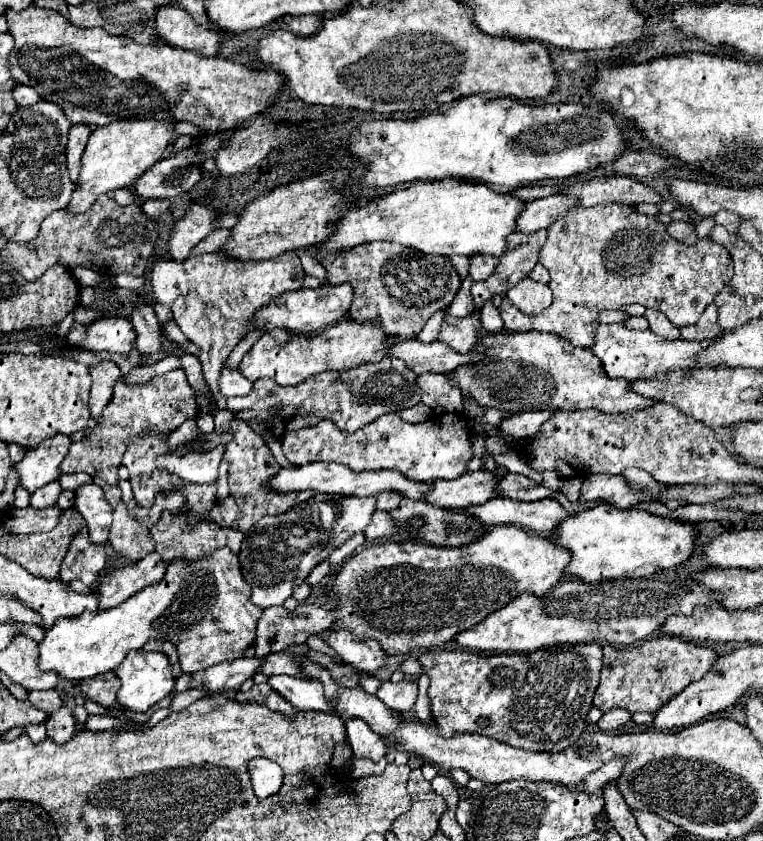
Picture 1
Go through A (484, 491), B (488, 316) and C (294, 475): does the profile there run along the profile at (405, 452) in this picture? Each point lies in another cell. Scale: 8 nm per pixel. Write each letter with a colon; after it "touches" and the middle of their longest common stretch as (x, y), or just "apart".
A: touches (446, 478)
B: apart
C: touches (363, 470)

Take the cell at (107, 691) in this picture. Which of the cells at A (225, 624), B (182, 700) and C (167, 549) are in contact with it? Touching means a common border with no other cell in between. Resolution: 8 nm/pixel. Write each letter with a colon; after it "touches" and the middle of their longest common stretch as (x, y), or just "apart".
A: touches (97, 674)
B: apart
C: apart

